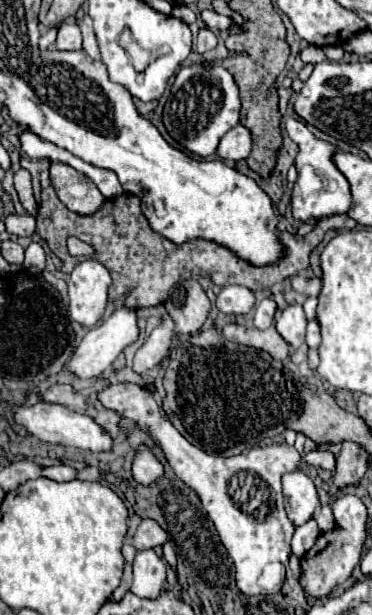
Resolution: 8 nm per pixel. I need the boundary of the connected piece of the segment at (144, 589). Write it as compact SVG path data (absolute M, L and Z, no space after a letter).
M136 551L132 593L144 599L160 595L166 581L166 563L154 551Z

